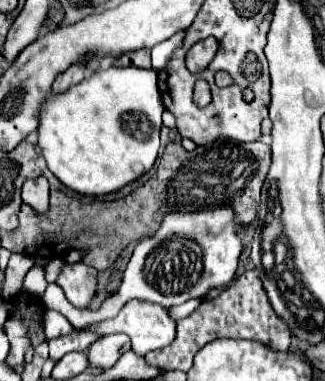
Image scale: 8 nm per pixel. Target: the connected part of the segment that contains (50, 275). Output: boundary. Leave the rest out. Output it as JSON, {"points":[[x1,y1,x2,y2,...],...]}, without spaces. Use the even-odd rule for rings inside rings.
{"points":[[52,258,45,266,45,278,48,283,56,281,66,261,62,258]]}

